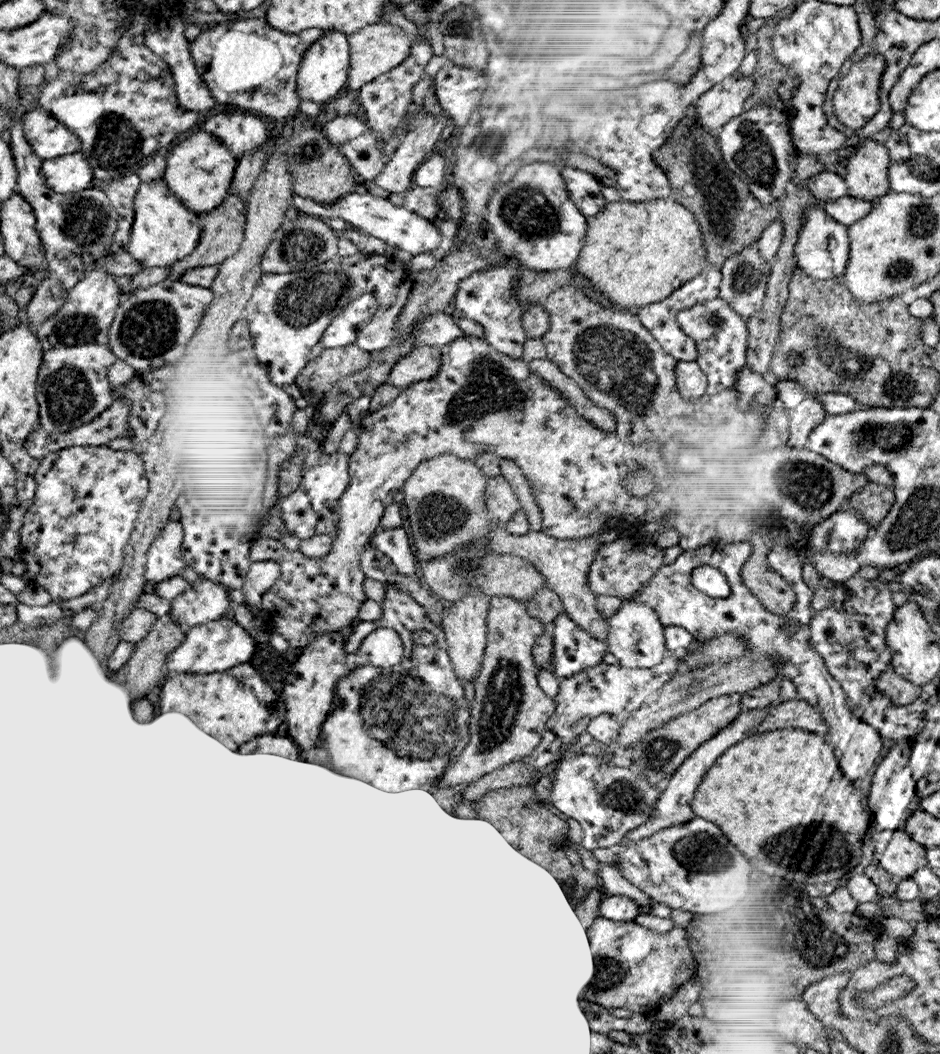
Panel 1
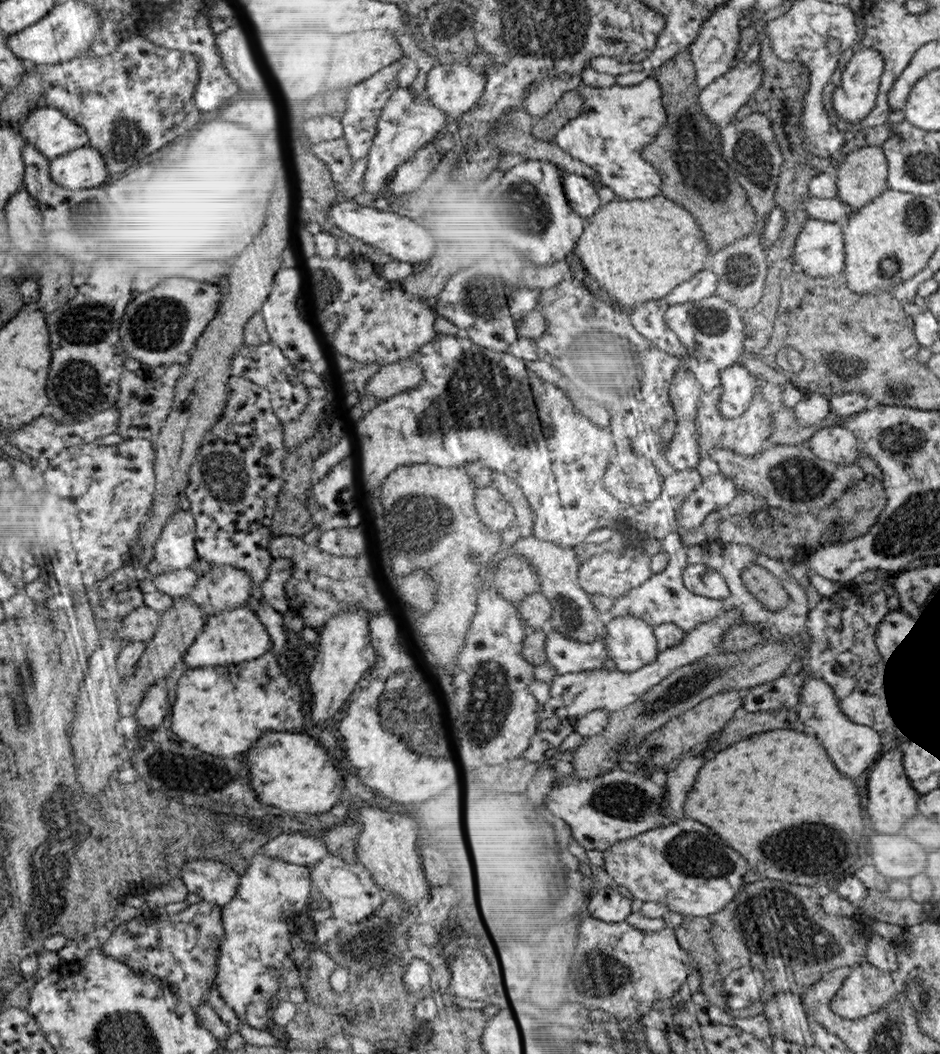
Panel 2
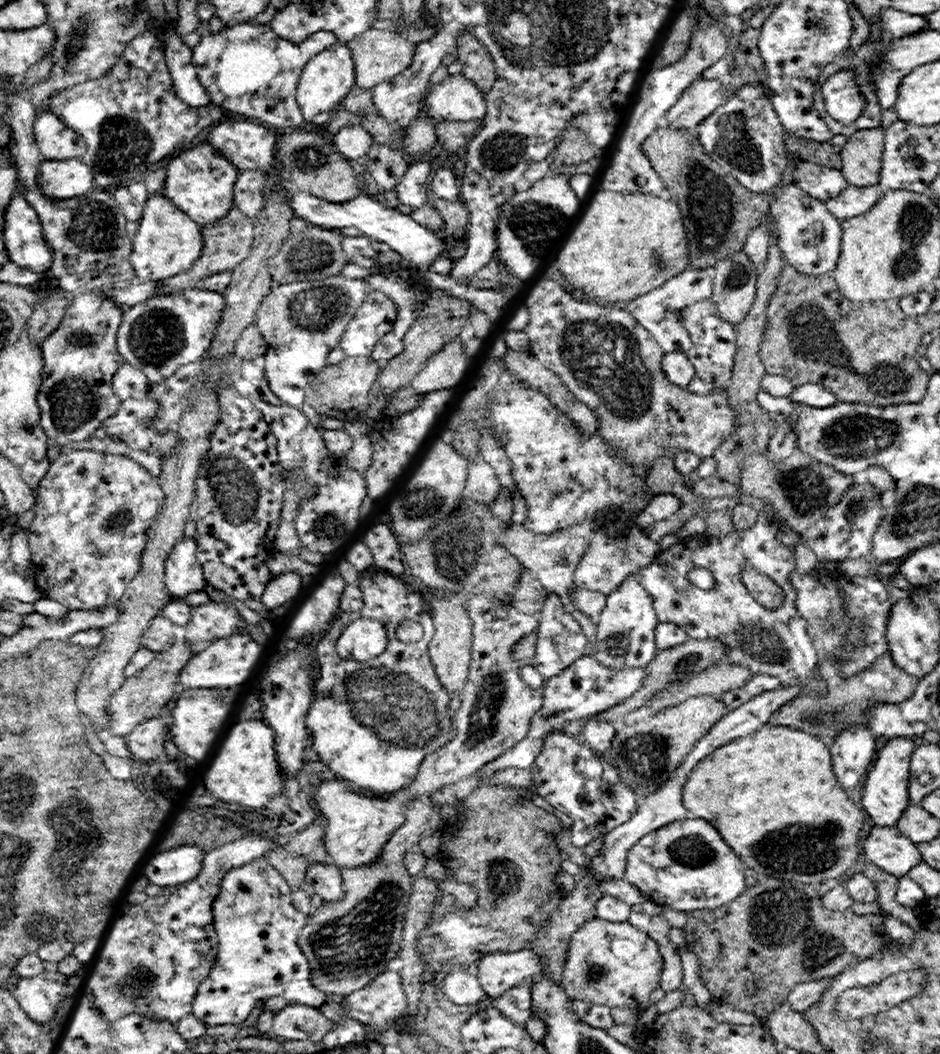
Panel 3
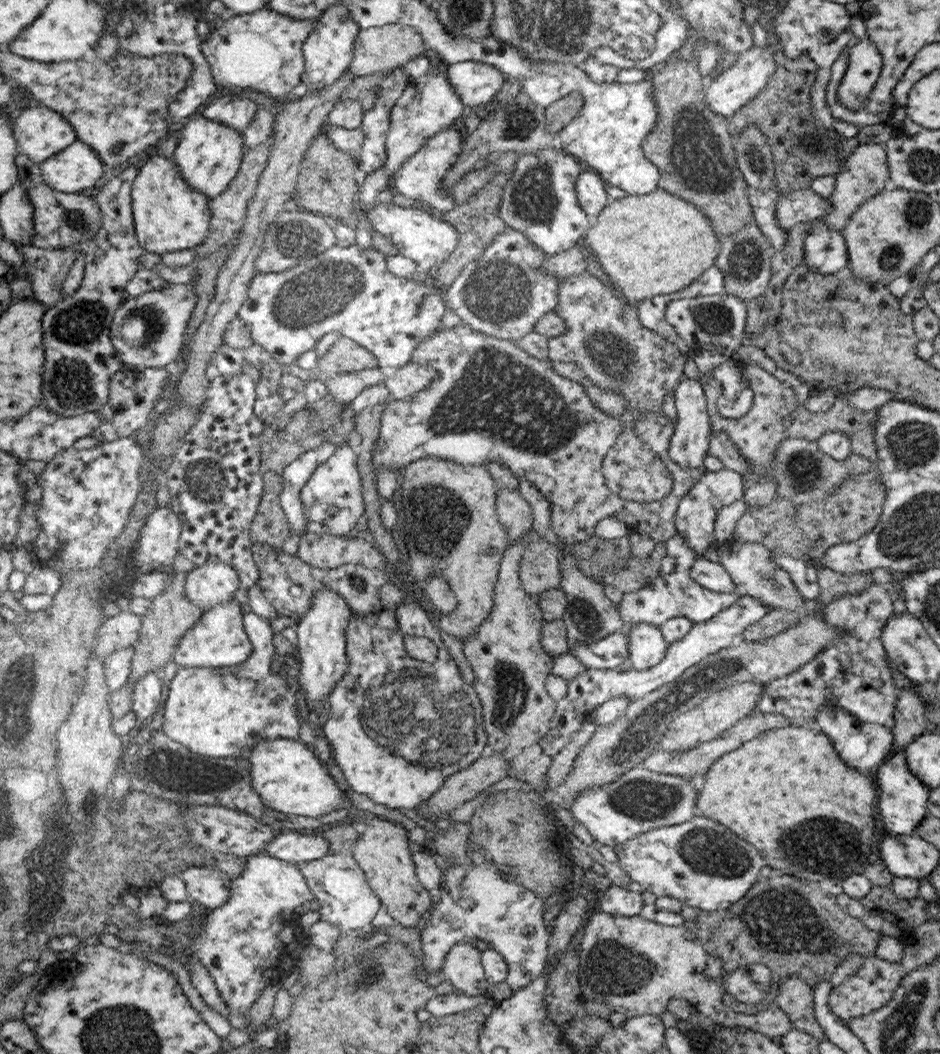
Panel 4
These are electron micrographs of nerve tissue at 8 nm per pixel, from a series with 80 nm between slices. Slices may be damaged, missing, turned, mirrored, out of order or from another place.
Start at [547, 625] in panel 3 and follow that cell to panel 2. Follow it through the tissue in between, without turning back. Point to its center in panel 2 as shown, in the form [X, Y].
[569, 656]

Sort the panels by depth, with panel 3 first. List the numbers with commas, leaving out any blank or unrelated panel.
3, 1, 2, 4

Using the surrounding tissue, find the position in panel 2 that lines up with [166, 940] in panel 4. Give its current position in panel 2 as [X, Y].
[172, 938]

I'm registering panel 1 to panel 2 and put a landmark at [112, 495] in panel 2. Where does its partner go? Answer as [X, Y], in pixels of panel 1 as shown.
[103, 498]

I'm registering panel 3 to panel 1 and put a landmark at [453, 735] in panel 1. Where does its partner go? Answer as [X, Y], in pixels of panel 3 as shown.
[442, 728]

